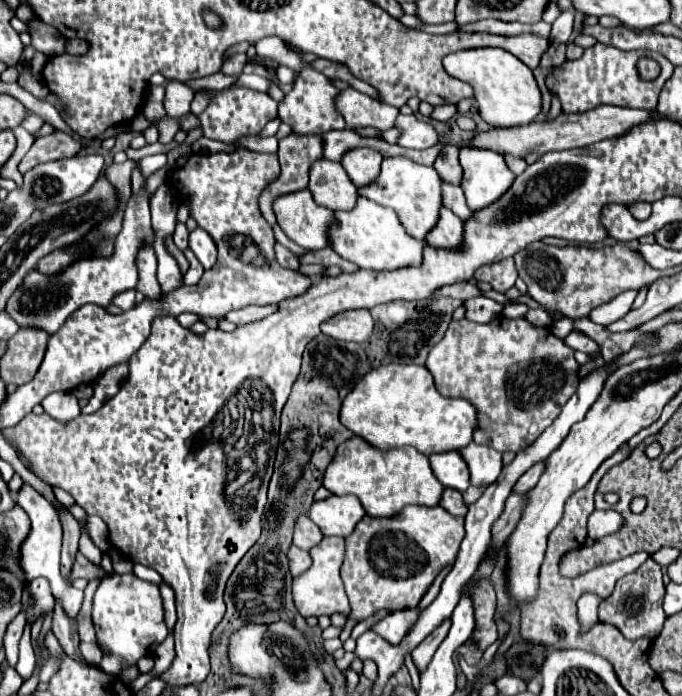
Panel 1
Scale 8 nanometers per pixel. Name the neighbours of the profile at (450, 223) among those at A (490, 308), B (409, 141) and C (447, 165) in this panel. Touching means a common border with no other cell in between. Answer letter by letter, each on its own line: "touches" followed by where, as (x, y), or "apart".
A: apart
B: apart
C: apart

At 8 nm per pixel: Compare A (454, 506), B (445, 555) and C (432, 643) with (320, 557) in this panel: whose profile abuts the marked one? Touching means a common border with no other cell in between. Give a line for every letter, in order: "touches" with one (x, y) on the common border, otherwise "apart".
A: apart
B: touches (342, 579)
C: apart

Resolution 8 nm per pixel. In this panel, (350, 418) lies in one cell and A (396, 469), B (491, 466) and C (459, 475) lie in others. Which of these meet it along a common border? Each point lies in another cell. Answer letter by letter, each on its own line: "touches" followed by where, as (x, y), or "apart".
A: touches (392, 447)
B: touches (465, 445)
C: touches (444, 452)

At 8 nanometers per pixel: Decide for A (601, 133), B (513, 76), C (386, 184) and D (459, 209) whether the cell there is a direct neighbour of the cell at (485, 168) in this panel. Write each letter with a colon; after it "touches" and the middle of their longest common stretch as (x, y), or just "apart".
A: touches (484, 148)
B: apart
C: apart
D: touches (465, 200)

